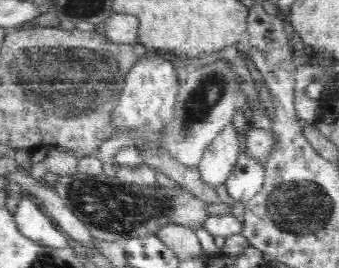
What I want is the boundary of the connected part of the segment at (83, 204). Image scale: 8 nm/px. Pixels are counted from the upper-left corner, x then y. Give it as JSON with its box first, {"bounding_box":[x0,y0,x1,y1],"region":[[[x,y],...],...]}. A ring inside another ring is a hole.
{"bounding_box":[54,171,208,243],"region":[[[102,171],[96,175],[82,172],[60,175],[55,181],[54,188],[70,211],[87,225],[94,237],[106,236],[119,243],[126,237],[156,234],[162,226],[169,223],[196,230],[202,228],[202,223],[208,219],[208,203],[204,203],[183,187],[173,189],[164,185],[128,184],[120,182],[118,176],[110,178]]]}

